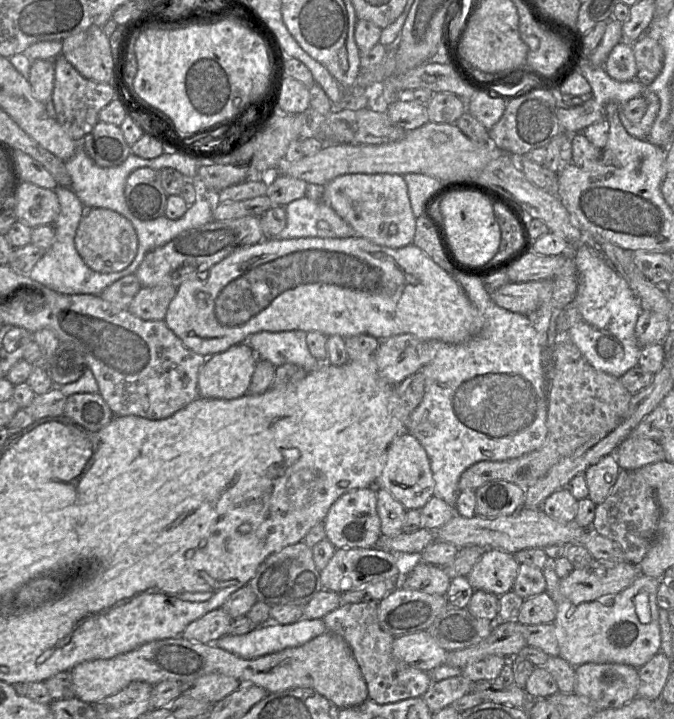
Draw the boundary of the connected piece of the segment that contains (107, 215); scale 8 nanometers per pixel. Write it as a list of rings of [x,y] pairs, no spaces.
[[[107,208],[87,209],[75,235],[75,247],[85,264],[100,273],[119,272],[134,260],[138,238],[131,222],[121,214]]]

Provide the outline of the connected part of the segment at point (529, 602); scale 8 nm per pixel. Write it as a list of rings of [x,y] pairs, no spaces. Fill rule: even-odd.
[[[546,593],[523,600],[516,621],[522,625],[539,625],[554,622],[557,605]]]

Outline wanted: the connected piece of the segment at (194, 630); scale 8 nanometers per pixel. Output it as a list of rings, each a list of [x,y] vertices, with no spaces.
[[[218,608],[191,622],[181,636],[190,641],[213,645],[215,641],[228,635],[231,622],[229,615]]]

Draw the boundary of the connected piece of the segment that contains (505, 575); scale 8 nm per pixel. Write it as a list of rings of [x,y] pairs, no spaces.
[[[498,549],[484,550],[466,576],[474,590],[501,596],[512,590],[519,563],[514,555]]]

